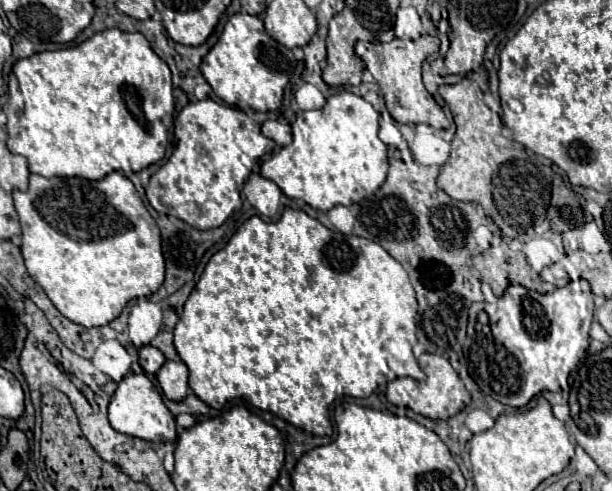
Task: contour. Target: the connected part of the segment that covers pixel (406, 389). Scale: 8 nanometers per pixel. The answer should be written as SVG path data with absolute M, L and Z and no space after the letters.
M422 353L418 357L420 369L426 373L424 381L416 381L416 379L394 379L388 383L388 391L386 391L386 399L392 405L398 407L408 407L414 413L420 413L428 419L450 419L456 413L460 413L468 403L470 403L470 393L466 391L462 379L458 377L458 373L452 369L452 365L448 363L448 359L444 359L442 355L430 355L430 353Z

